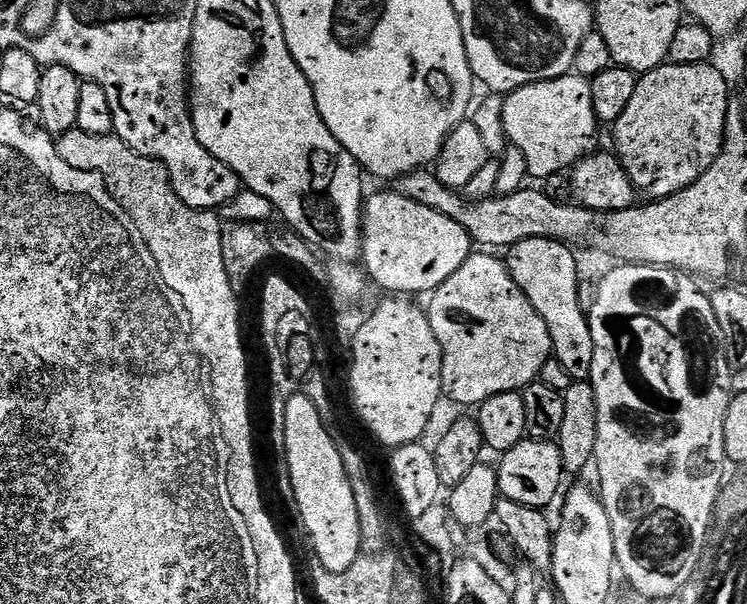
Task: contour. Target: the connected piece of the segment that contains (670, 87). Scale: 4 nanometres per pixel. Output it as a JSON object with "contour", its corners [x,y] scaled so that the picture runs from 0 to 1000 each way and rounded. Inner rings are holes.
{"contour":[[[888,104],[876,116],[861,121],[851,134],[849,157],[833,195],[822,207],[825,217],[823,257],[838,281],[841,300],[851,310],[853,320],[867,328],[896,325],[918,308],[924,308],[961,262],[969,240],[969,210],[977,167],[975,167],[975,132],[957,113],[957,104],[934,109],[908,109]]]}

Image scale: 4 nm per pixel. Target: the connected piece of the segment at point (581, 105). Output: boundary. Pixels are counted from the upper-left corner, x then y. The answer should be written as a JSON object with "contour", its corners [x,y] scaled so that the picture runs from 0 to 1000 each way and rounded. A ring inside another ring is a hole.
{"contour":[[[762,123],[679,154],[672,175],[672,202],[677,209],[681,240],[699,248],[712,298],[759,286],[801,245],[793,134],[784,126]]]}

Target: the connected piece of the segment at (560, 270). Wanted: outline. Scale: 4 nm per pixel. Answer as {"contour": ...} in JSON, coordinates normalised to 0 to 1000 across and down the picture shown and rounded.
{"contour":[[[704,394],[679,412],[677,435],[693,480],[710,493],[710,507],[715,507],[726,533],[731,533],[742,594],[768,632],[782,632],[793,621],[795,560],[790,553],[783,505],[776,505],[776,444],[770,422],[762,406],[746,397]]]}

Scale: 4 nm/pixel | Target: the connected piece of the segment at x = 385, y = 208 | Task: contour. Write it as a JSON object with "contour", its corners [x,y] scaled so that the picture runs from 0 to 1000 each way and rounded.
{"contour":[[[531,315],[503,318],[487,333],[487,392],[485,442],[499,472],[515,477],[519,487],[582,483],[618,434],[633,422],[635,406],[627,384],[608,361],[586,354]]]}

